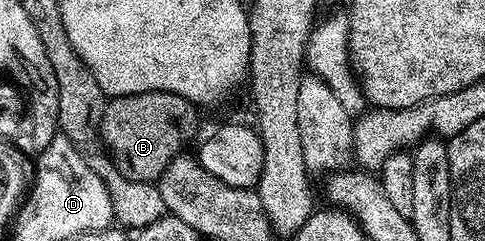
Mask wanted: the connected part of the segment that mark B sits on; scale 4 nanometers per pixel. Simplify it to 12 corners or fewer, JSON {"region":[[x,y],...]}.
{"region":[[170,91],[113,97],[99,140],[126,179],[156,183],[197,140]]}

